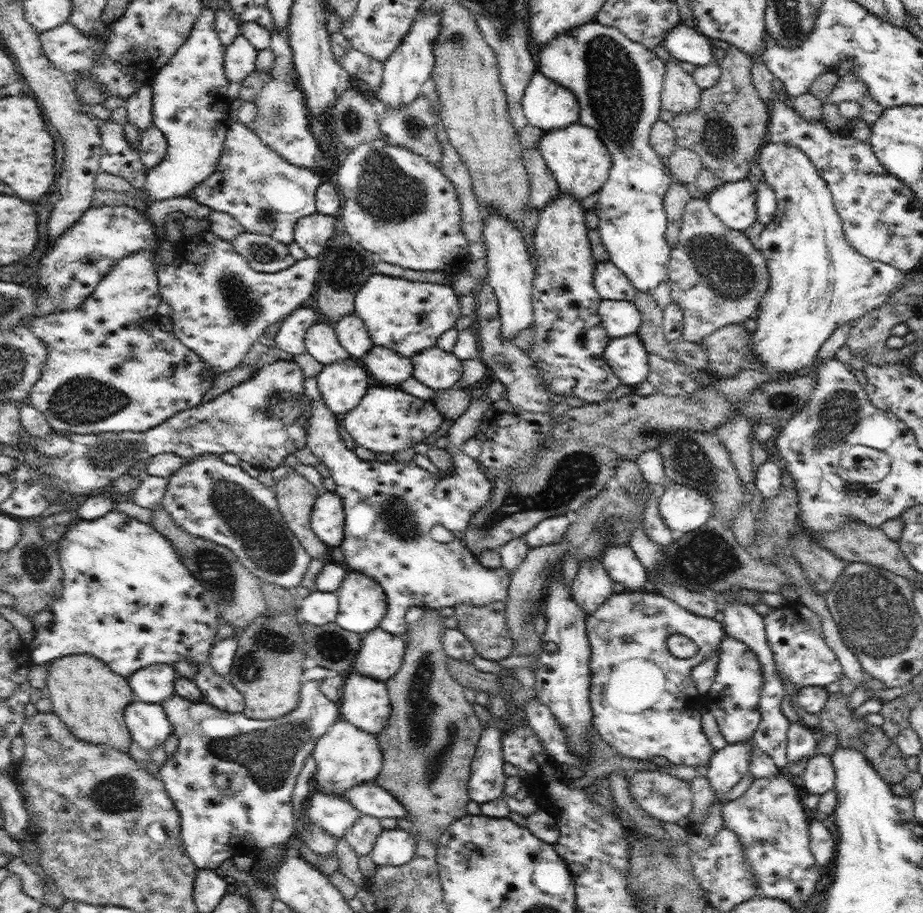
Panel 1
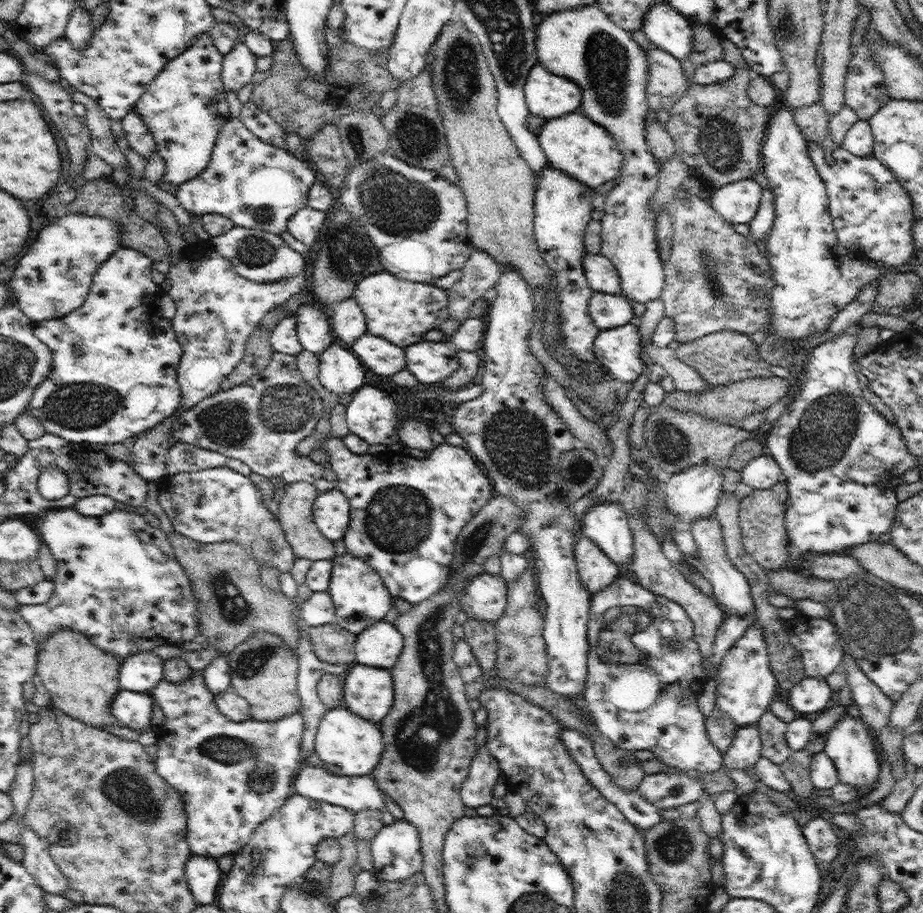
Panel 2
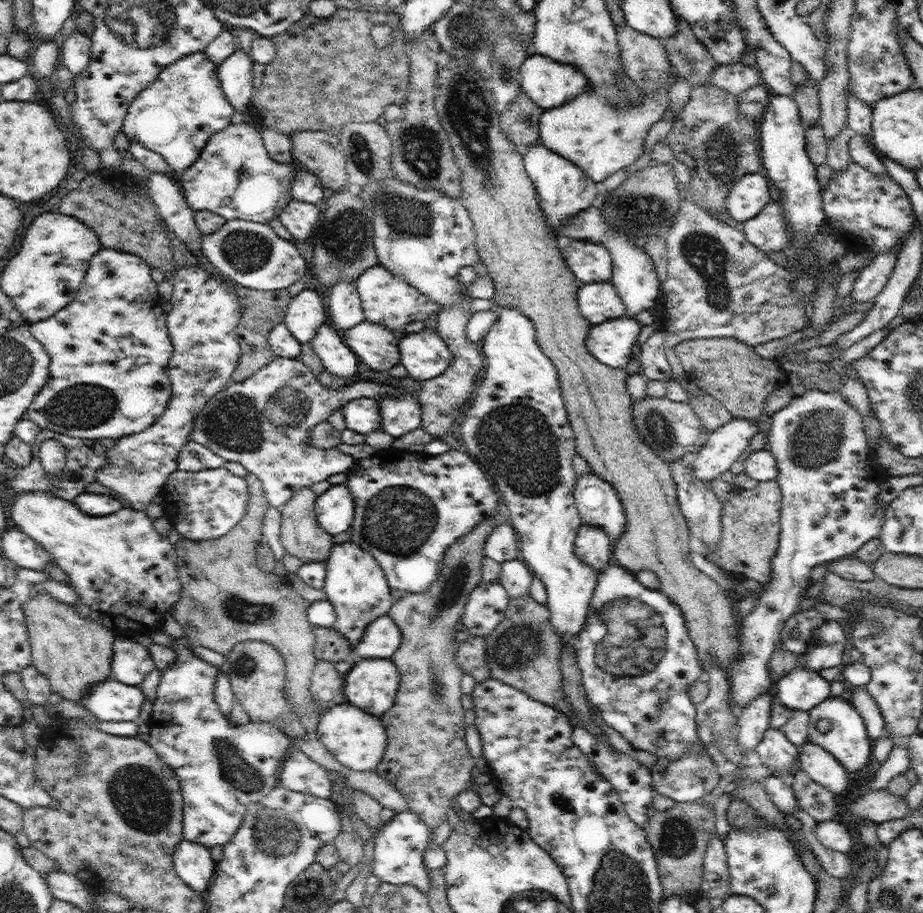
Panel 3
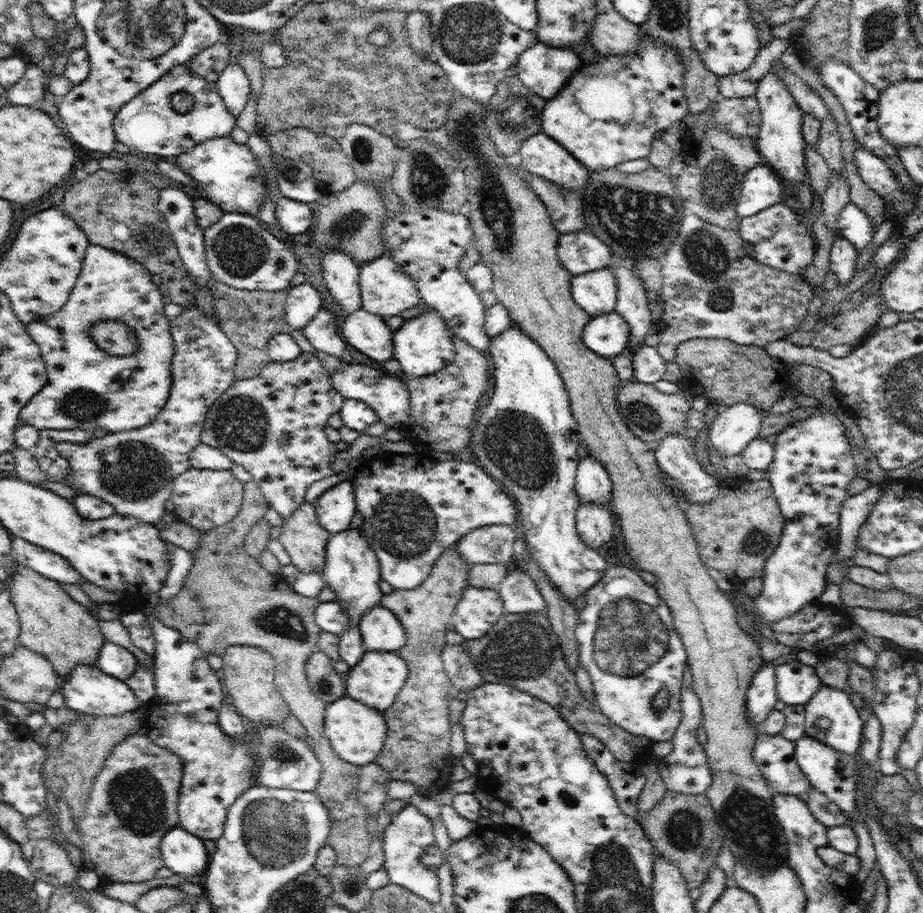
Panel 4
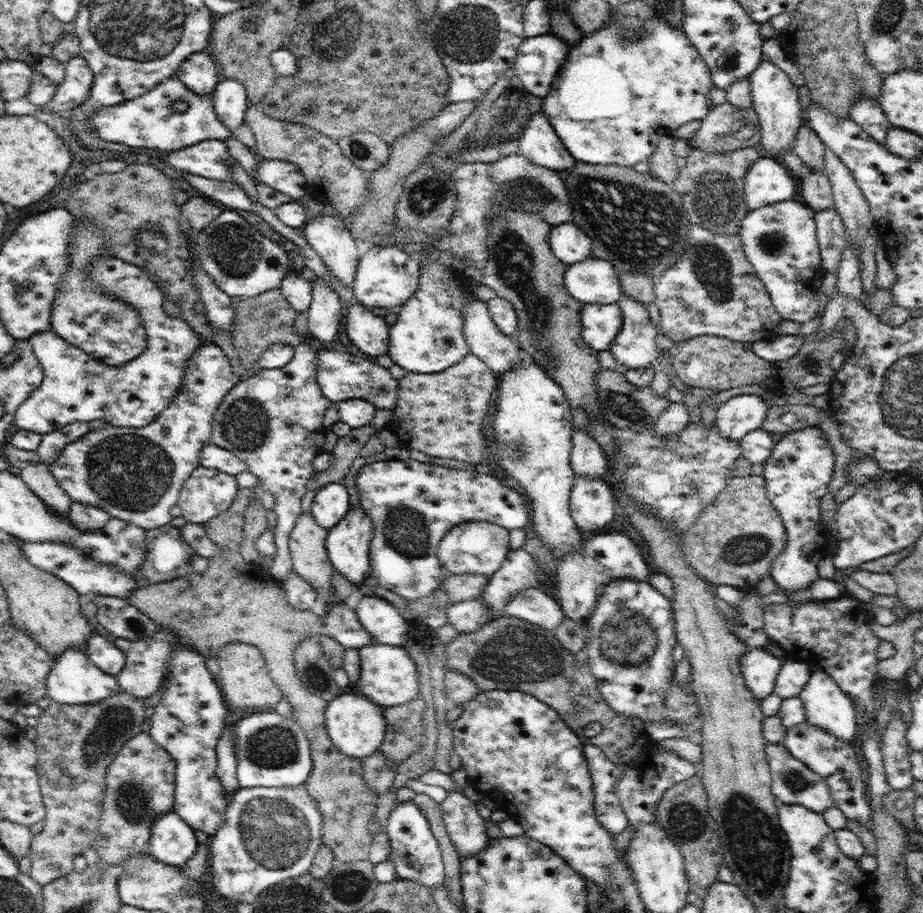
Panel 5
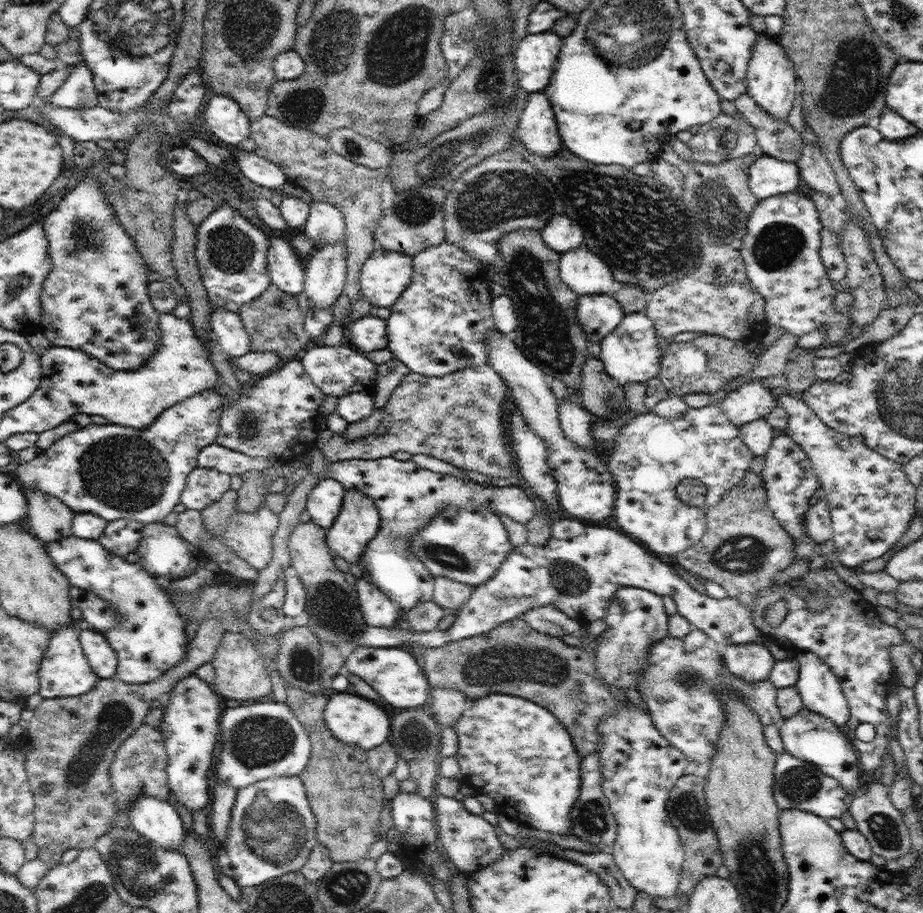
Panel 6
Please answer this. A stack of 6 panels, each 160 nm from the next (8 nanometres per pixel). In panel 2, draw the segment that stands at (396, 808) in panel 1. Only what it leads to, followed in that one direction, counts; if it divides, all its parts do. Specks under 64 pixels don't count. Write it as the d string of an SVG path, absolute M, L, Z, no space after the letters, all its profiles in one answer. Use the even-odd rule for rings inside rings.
M305 763L298 776L295 776L293 792L299 796L346 808L355 814L371 809L378 810L381 814L386 811L386 796L382 796L383 792L371 775L336 776L324 767L310 766Z

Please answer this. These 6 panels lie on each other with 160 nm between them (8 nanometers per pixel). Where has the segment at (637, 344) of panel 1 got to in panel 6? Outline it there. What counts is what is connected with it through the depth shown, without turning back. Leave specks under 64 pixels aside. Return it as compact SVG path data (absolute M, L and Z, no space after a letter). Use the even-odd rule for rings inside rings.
M584 294L577 300L577 320L589 343L600 343L621 324L625 312L610 294Z

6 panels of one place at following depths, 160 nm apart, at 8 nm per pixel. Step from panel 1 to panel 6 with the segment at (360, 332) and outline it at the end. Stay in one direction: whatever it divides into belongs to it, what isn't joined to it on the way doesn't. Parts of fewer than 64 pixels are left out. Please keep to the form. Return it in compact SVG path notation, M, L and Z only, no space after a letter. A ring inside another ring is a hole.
M313 200L309 204L309 217L303 225L305 228L303 234L316 240L319 246L328 242L344 242L345 244L344 215L329 202Z

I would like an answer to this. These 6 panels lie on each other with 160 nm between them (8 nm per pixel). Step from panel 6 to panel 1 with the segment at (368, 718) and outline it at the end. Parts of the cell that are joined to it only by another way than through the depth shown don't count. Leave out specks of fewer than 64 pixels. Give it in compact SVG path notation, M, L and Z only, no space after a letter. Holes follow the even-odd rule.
M343 717L339 719L318 739L312 755L315 758L316 772L314 782L321 786L326 794L340 795L363 782L375 782L383 767L383 752L377 735L370 734Z

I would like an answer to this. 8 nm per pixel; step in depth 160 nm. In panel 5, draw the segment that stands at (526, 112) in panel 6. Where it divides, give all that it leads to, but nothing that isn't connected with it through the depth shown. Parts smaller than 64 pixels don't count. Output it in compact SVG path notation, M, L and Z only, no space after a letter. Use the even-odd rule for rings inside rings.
M542 110L530 117L520 139L519 153L530 162L551 168L559 174L571 170L577 163Z

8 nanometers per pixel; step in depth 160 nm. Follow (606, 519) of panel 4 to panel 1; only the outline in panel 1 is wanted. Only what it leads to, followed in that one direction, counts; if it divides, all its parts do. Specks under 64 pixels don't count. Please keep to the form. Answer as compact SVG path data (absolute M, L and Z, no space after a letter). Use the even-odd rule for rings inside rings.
M589 558L579 564L579 571L571 584L574 603L578 604L588 617L608 600L613 580L598 558Z

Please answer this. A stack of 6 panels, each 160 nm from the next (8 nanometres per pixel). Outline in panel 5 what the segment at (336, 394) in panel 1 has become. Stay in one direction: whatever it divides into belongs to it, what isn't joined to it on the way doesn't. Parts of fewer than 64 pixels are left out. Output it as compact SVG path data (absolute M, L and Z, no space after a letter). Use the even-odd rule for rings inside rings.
M312 276L312 300L308 314L309 336L328 345L337 341L338 328L345 309L344 301L328 283Z

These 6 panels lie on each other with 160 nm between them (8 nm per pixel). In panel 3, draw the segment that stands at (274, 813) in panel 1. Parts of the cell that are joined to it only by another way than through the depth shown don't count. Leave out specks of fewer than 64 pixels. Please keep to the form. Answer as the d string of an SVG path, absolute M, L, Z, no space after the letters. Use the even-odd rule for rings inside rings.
M187 637L174 640L173 649L177 659L170 668L161 671L151 719L147 722L150 731L146 736L162 762L170 766L178 777L184 801L183 838L202 844L208 849L215 846L224 848L238 833L248 804L262 800L280 784L279 772L287 757L286 754L289 753L288 748L291 747L292 739L272 723L250 722L247 725L235 725L230 722L215 701L213 690L219 673L217 667L196 657L190 649L193 645Z

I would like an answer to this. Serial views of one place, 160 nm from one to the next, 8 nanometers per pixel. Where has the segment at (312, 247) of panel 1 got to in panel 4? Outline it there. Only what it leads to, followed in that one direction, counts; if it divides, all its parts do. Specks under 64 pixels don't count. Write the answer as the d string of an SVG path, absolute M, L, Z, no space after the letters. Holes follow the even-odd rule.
M284 196L275 202L275 216L288 234L302 234L313 225L313 210L308 203Z

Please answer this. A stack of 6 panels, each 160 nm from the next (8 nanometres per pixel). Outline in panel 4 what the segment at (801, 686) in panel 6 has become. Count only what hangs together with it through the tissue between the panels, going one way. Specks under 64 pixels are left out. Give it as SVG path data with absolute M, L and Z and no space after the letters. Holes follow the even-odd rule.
M822 685L818 692L806 703L805 706L805 734L821 740L824 744L830 745L832 748L857 758L861 747L863 737L864 724L860 717L859 711L852 705L850 701L849 690L838 690L831 686ZM819 718L828 718L832 725L828 731L820 731L816 728L816 721Z

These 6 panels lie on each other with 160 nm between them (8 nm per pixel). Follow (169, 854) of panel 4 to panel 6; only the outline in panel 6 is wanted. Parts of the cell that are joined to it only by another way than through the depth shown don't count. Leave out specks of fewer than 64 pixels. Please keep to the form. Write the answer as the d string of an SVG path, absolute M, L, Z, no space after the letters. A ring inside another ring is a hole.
M140 795L124 814L128 816L130 828L138 834L164 849L180 851L186 828L168 801Z

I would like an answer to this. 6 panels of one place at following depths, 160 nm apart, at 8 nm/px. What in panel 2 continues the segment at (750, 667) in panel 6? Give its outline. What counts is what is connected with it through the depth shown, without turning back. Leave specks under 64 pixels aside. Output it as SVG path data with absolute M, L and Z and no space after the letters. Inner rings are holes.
M759 722L739 727L736 736L723 756L723 766L732 770L747 770L756 766L761 757Z

